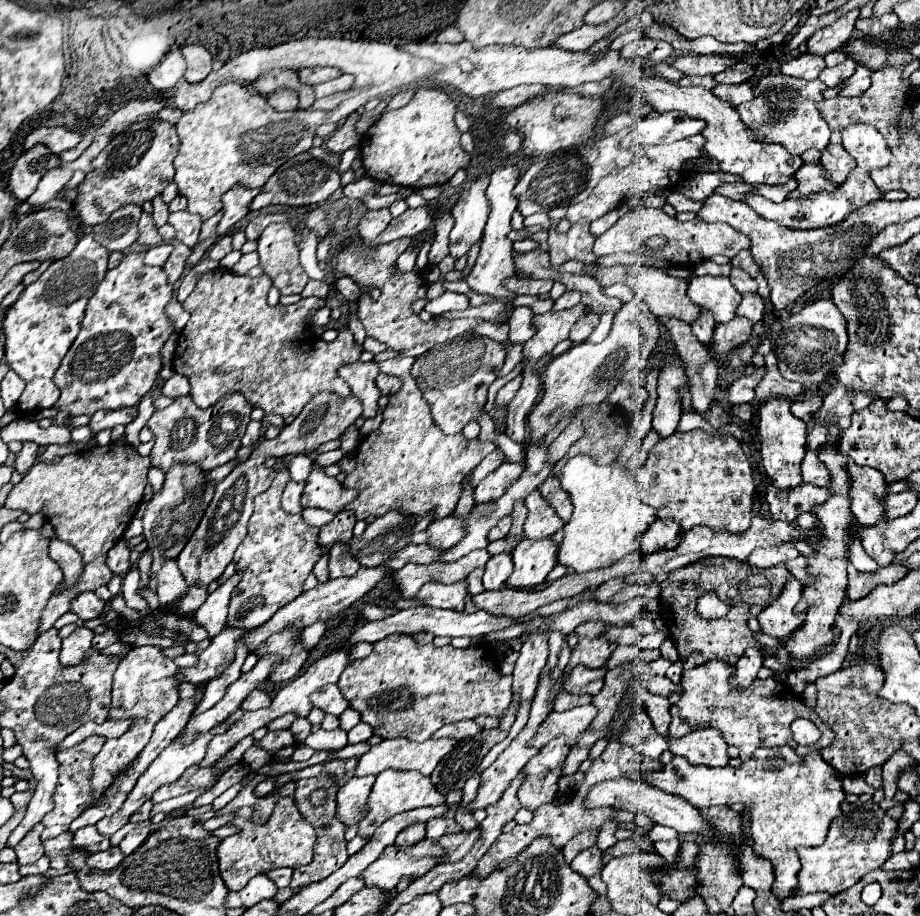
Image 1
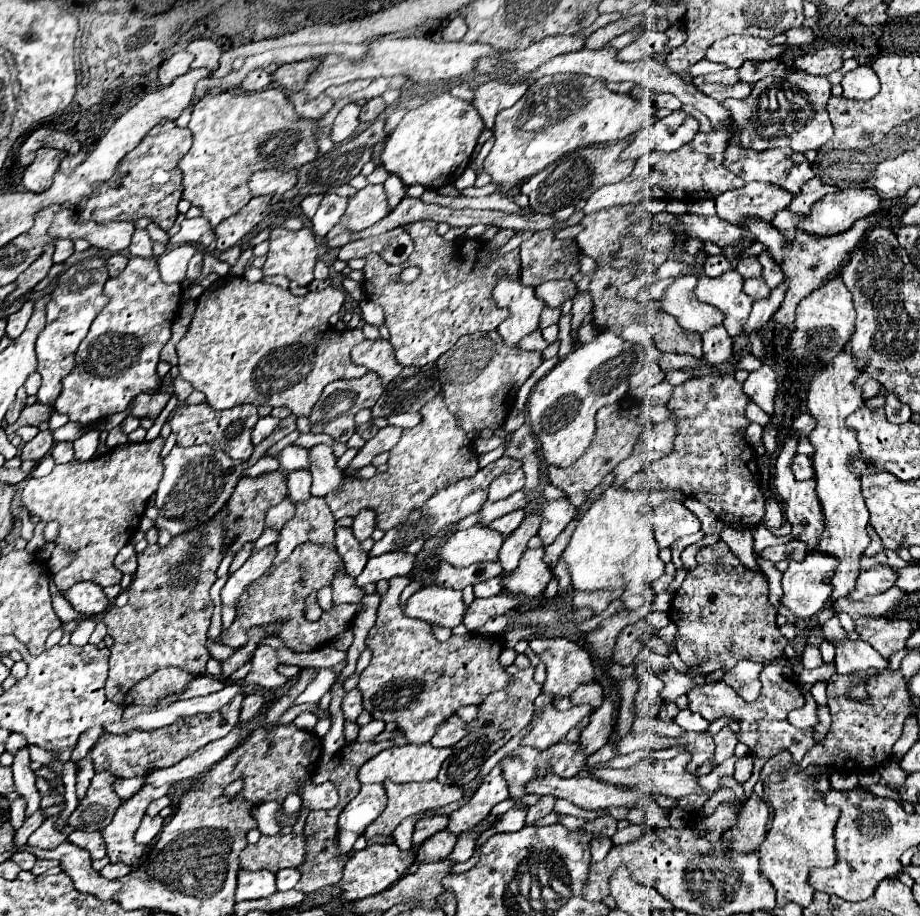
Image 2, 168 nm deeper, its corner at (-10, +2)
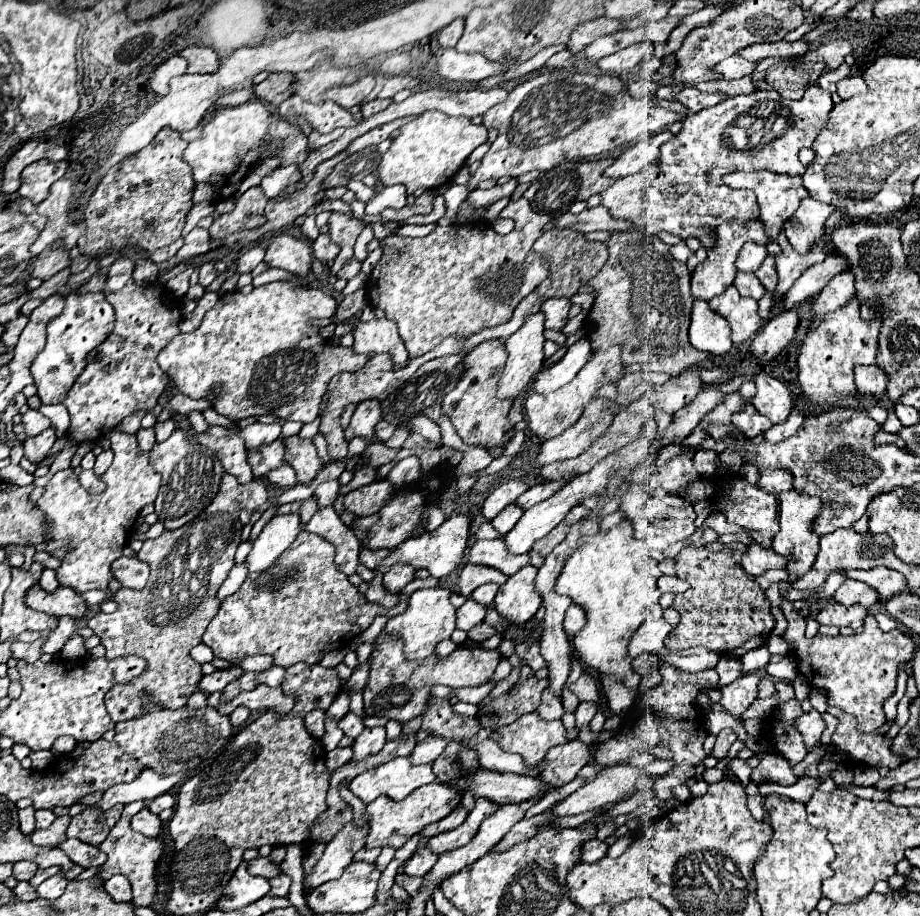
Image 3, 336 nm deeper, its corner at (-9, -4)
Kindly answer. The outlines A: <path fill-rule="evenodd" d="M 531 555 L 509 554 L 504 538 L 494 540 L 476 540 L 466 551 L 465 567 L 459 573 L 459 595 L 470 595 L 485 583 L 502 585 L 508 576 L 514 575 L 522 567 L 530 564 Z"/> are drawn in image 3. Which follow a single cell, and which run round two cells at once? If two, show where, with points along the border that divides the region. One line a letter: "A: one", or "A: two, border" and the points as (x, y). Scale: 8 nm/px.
A: two, border (465, 563), (481, 563), (493, 566), (507, 576)

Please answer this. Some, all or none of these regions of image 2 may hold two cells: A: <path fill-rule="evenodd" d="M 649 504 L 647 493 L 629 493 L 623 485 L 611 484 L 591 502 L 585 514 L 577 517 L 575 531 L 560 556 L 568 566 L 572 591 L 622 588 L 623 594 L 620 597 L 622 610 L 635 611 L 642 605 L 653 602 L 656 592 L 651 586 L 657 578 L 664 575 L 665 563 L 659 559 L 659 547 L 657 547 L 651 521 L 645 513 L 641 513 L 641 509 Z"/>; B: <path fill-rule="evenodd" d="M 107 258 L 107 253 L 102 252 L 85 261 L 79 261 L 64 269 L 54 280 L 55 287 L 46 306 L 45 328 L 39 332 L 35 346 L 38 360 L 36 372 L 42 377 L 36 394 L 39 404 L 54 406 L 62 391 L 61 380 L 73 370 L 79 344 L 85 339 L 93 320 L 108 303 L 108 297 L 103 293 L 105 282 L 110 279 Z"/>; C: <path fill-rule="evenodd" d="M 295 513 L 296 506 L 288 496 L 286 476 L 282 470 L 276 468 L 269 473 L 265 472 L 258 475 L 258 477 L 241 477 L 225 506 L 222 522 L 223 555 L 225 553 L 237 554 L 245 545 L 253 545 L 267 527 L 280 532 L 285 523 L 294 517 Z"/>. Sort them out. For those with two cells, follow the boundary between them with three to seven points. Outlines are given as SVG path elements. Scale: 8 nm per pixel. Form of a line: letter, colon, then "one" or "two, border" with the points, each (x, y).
A: one
B: one
C: two, border (287, 496), (284, 496), (265, 512), (263, 519), (265, 527)

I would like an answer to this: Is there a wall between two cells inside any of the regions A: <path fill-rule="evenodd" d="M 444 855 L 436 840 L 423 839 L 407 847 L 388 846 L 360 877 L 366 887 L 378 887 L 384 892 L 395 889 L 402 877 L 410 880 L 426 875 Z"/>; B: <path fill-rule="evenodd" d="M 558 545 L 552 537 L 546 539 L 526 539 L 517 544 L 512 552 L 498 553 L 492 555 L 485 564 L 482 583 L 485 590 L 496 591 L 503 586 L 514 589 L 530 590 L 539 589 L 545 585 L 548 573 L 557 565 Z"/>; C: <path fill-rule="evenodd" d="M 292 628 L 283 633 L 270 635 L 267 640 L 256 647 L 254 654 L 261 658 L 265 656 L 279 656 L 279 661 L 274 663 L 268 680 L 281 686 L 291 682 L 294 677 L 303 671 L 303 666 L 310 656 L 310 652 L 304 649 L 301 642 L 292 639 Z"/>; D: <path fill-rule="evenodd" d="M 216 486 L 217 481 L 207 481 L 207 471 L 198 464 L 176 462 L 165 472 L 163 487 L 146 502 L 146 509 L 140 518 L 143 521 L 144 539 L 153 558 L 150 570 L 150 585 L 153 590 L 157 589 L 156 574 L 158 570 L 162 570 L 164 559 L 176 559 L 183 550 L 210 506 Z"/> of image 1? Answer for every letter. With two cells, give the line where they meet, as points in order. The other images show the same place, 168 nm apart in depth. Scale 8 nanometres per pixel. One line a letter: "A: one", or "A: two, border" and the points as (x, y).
A: one
B: two, border (510, 552), (513, 568), (506, 579), (506, 585)
C: one
D: one

